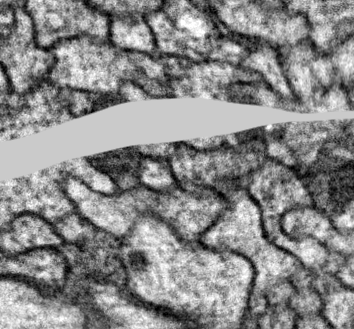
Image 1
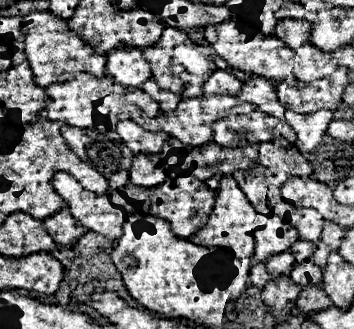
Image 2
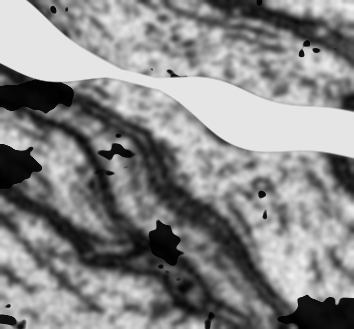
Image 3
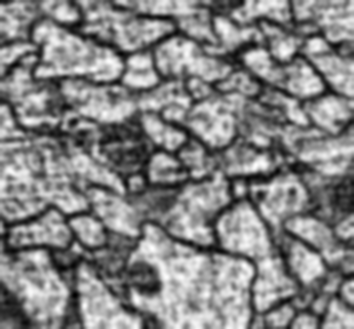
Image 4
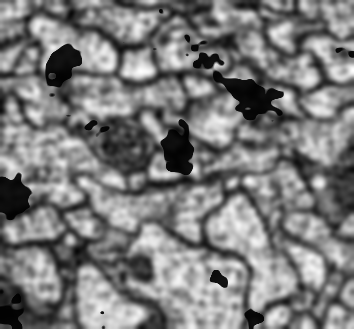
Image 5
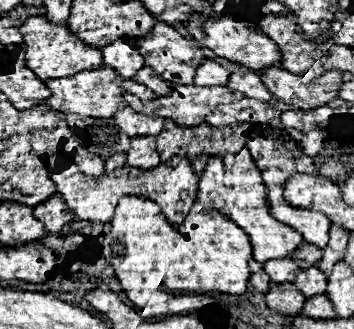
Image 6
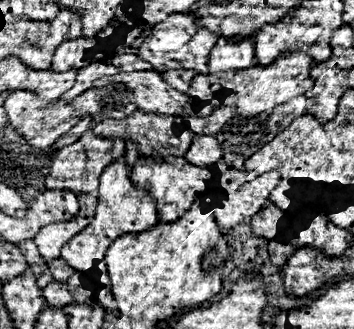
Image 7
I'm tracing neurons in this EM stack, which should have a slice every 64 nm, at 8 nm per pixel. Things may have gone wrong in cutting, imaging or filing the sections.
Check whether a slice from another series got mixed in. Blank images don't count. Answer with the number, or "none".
3

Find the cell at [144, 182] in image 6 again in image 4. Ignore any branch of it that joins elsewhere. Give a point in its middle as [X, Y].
[185, 213]

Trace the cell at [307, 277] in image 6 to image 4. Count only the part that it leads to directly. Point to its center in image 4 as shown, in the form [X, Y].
[305, 326]

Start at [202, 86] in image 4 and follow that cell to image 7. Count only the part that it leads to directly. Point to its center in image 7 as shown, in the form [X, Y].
[178, 80]

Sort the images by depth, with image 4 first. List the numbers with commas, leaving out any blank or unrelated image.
4, 5, 7, 1, 2, 6

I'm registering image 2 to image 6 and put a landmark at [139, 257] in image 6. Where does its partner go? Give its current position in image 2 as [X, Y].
[148, 263]

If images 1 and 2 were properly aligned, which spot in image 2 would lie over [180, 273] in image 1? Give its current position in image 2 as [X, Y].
[175, 277]

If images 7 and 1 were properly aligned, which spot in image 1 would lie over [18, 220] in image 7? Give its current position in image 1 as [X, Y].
[345, 239]

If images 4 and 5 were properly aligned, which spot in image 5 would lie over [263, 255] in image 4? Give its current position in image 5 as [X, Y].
[259, 260]

